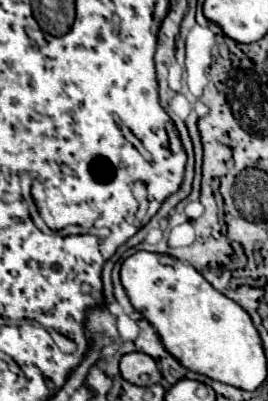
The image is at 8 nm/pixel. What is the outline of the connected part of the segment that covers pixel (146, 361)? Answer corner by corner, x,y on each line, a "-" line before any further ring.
126,353
126,355
122,355
120,375
134,385
156,385
162,379
156,361
146,353

